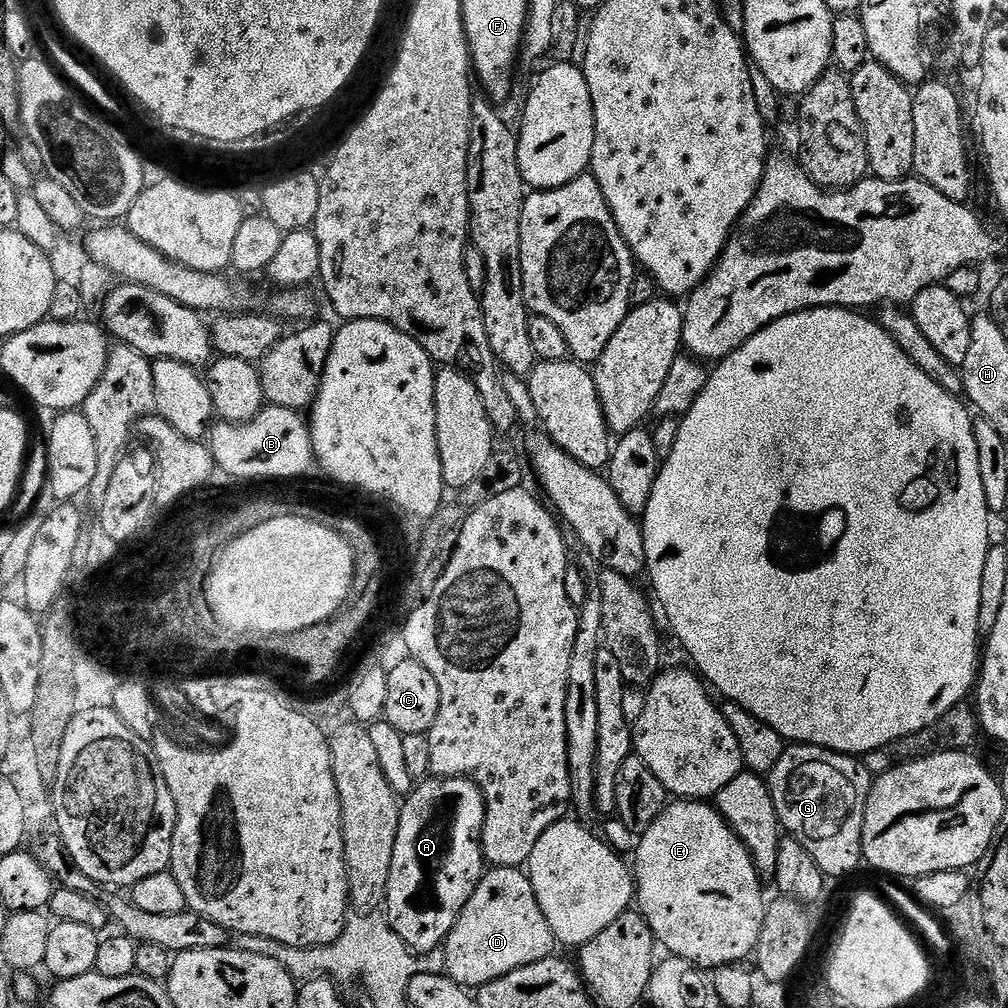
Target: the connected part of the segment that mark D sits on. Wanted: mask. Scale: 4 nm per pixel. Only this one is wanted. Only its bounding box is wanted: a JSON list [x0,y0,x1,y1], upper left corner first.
[442,868,554,990]

